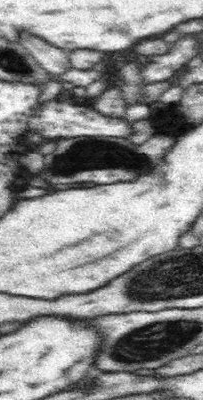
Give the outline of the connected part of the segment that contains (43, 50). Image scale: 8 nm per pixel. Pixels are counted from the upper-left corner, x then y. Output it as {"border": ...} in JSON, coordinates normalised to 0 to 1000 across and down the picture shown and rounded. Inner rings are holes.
{"border":[[[123,75],[94,80],[94,105],[241,185],[291,188],[345,173],[335,135],[320,125],[202,100],[172,85],[143,85]]]}

